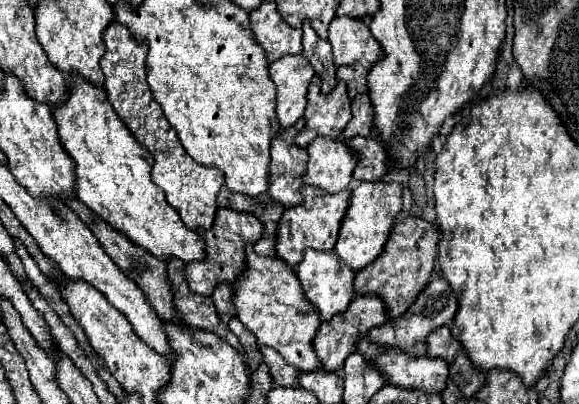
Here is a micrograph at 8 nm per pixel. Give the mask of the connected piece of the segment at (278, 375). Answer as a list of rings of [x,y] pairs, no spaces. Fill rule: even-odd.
[[[261,346],[261,354],[263,354],[263,362],[269,366],[271,376],[275,380],[277,386],[283,388],[299,388],[299,370],[295,366],[289,366],[273,348],[269,346]]]

